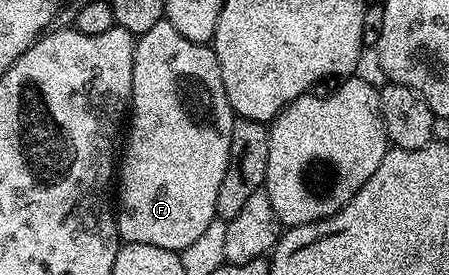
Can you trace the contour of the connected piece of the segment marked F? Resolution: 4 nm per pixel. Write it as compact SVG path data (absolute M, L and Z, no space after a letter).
M166 18L152 25L148 33L137 36L134 44L134 60L132 61L132 93L128 108L128 127L130 136L126 139L126 152L120 155L120 174L116 179L116 218L118 221L118 237L123 244L139 243L140 245L156 245L160 249L181 252L216 218L216 196L220 194L220 181L224 181L224 173L228 169L230 160L230 146L232 145L232 125L236 116L232 105L228 101L228 93L224 89L224 77L220 73L218 59L214 56L213 46L188 41L184 33L176 33L176 25L172 25Z

